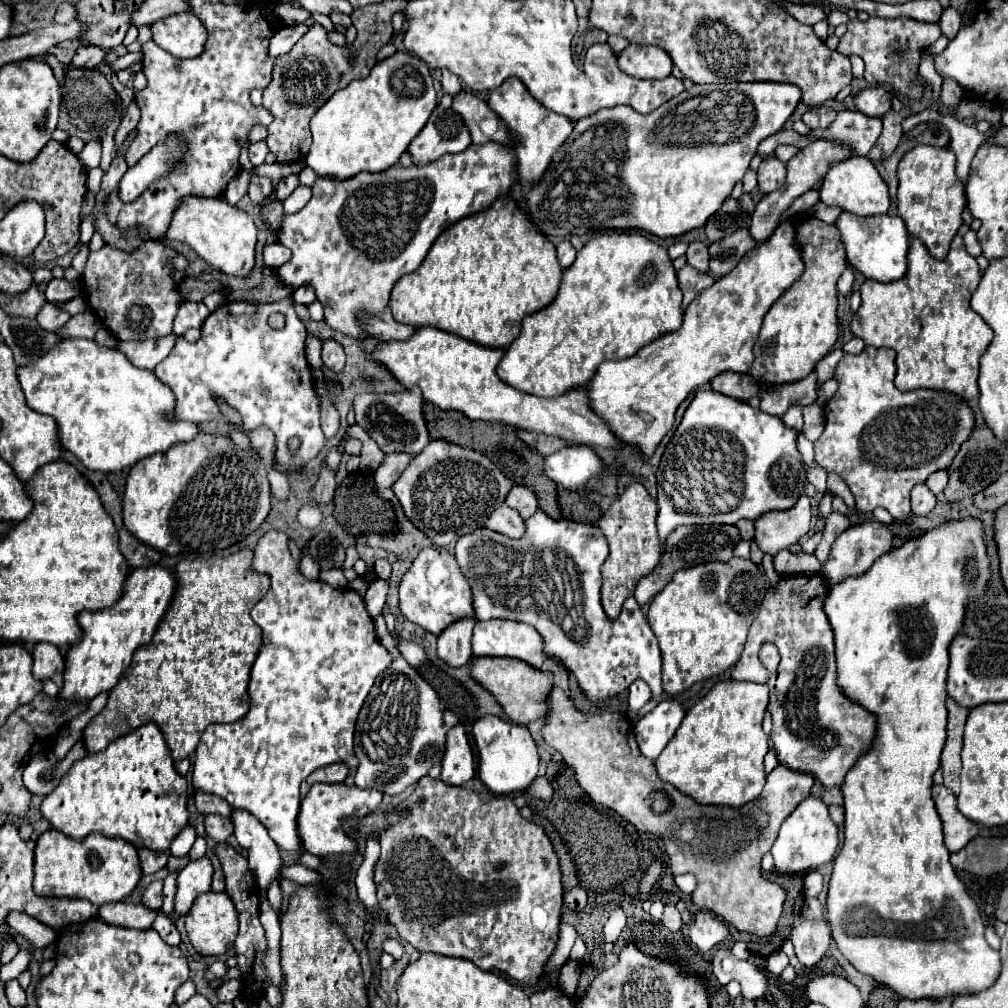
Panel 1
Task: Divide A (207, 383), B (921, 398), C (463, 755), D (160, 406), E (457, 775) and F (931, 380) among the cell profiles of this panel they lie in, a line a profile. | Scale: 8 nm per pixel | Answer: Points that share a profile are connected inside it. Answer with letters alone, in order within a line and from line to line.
A
B
C E
D
F

